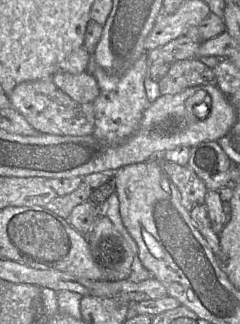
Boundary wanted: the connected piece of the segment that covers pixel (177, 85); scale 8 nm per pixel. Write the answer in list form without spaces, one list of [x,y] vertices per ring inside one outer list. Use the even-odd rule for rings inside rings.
[[[196,58],[178,60],[158,81],[161,95],[177,94],[188,87],[216,85],[213,69]]]

